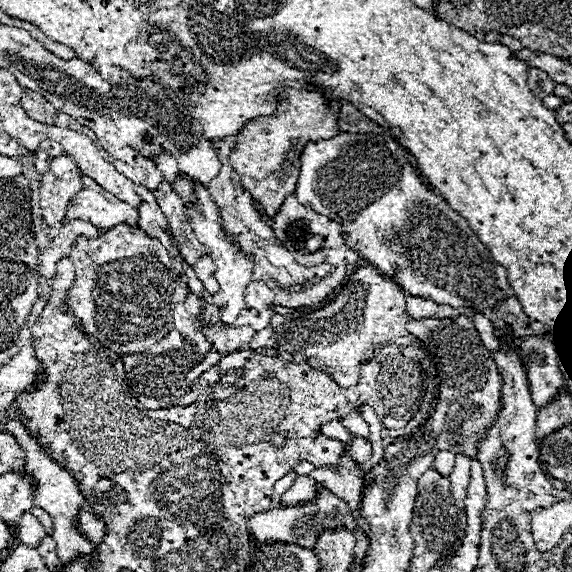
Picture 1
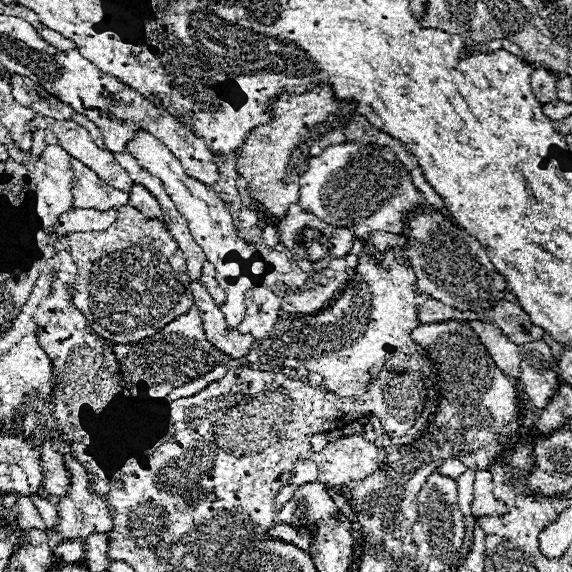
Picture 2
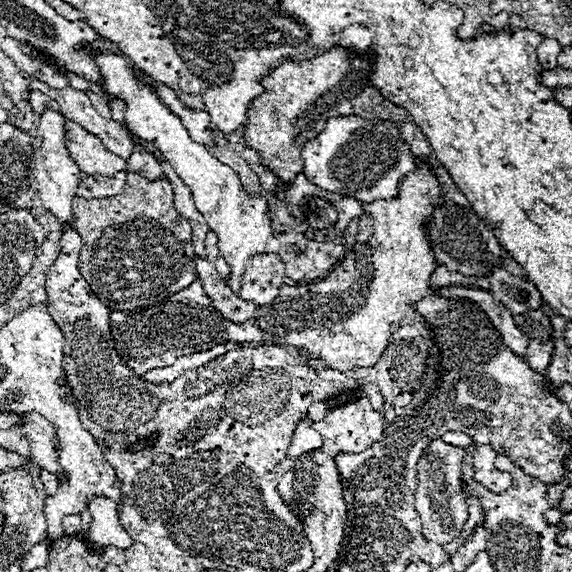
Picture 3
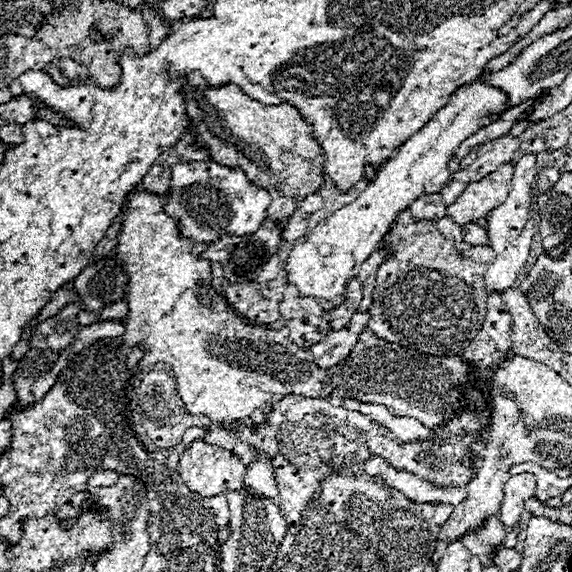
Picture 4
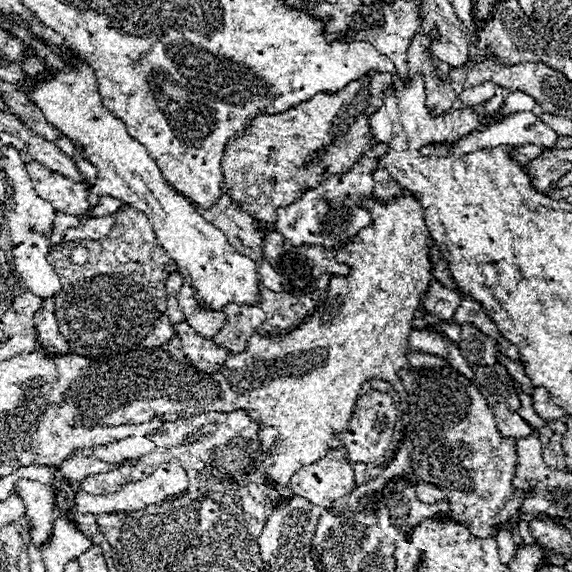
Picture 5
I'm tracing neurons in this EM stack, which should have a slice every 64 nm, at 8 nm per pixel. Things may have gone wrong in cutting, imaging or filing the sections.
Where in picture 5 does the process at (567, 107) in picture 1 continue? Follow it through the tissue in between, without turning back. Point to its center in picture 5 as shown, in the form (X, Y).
(528, 153)

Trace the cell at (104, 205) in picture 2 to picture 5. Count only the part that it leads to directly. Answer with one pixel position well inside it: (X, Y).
(69, 197)

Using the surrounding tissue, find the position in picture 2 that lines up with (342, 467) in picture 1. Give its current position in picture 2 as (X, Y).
(345, 476)

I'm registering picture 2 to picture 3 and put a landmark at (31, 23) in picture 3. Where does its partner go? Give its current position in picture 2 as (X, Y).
(26, 54)

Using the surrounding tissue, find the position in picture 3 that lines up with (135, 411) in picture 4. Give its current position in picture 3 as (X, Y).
(429, 368)

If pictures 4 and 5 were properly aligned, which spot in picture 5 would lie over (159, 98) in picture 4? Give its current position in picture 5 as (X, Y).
(389, 115)

